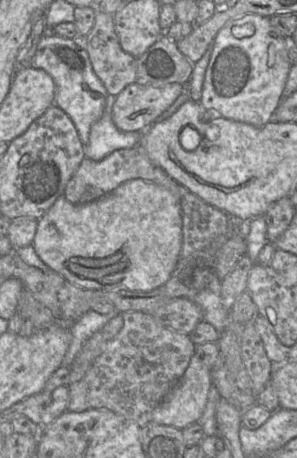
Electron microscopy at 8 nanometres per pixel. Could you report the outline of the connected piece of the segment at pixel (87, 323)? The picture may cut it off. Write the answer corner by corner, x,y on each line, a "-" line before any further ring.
116,309
107,314
100,314
89,310
73,321
70,326
72,340
64,356
62,365
71,369
84,344
118,314
119,312

